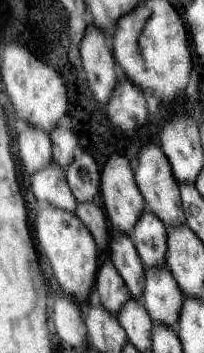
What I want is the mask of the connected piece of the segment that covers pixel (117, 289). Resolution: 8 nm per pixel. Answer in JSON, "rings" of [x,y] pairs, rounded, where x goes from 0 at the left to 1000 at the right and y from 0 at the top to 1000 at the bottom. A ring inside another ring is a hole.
{"rings":[[[525,739],[495,759],[480,759],[471,816],[485,830],[480,844],[495,847],[495,861],[505,861],[554,895],[574,895],[583,878],[613,864],[613,856],[642,844],[603,788],[583,782],[583,771],[574,771],[574,759],[554,754],[549,739]]]}

